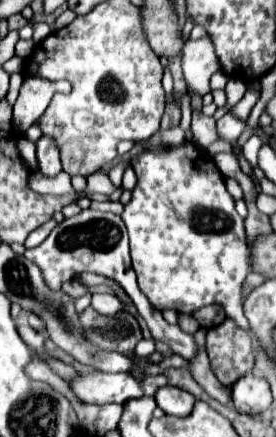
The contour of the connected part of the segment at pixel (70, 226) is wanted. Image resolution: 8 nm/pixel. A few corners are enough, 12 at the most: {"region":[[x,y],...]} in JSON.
{"region":[[112,212],[62,220],[24,256],[50,288],[80,272],[118,282],[152,336],[192,360],[194,336],[146,300]]}

